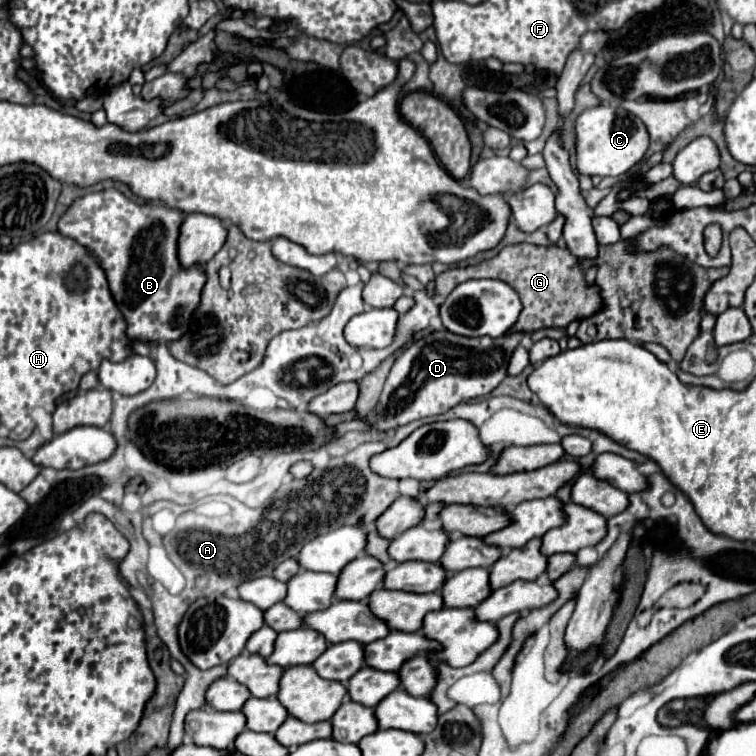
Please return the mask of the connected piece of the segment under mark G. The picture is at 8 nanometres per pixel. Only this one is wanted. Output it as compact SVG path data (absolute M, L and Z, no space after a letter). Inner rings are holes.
M509 245L497 257L479 265L443 271L435 277L435 295L439 299L445 299L451 289L469 279L499 279L511 285L519 293L523 303L521 317L517 319L513 329L521 329L525 333L533 333L543 327L567 327L573 319L591 317L597 309L601 309L601 295L597 293L597 285L585 285L579 261L569 253L569 249L561 245Z

